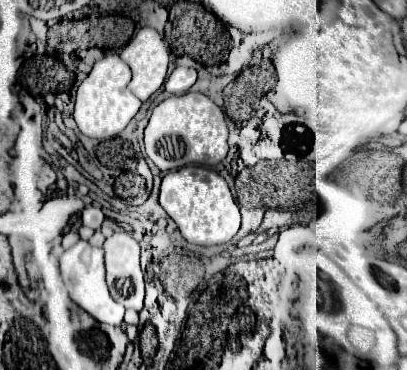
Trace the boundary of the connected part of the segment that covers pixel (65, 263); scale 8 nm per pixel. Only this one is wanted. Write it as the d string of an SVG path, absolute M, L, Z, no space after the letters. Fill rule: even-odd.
M79 240L79 244L71 246L69 250L65 250L59 258L61 262L61 276L63 276L63 284L65 288L71 292L73 302L77 302L85 312L89 312L95 320L105 322L105 324L115 324L119 326L123 322L123 314L125 308L121 304L117 304L105 284L105 266L103 266L103 248L95 248L91 246L87 240Z

